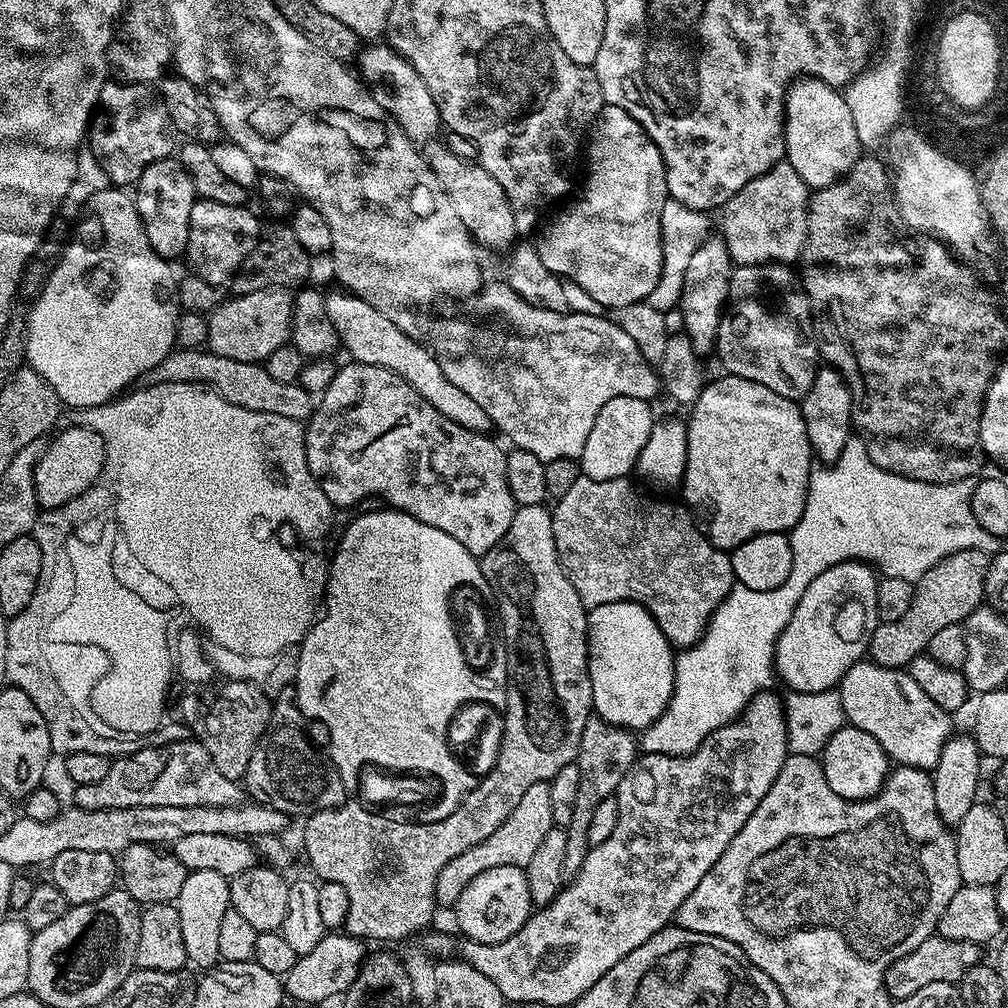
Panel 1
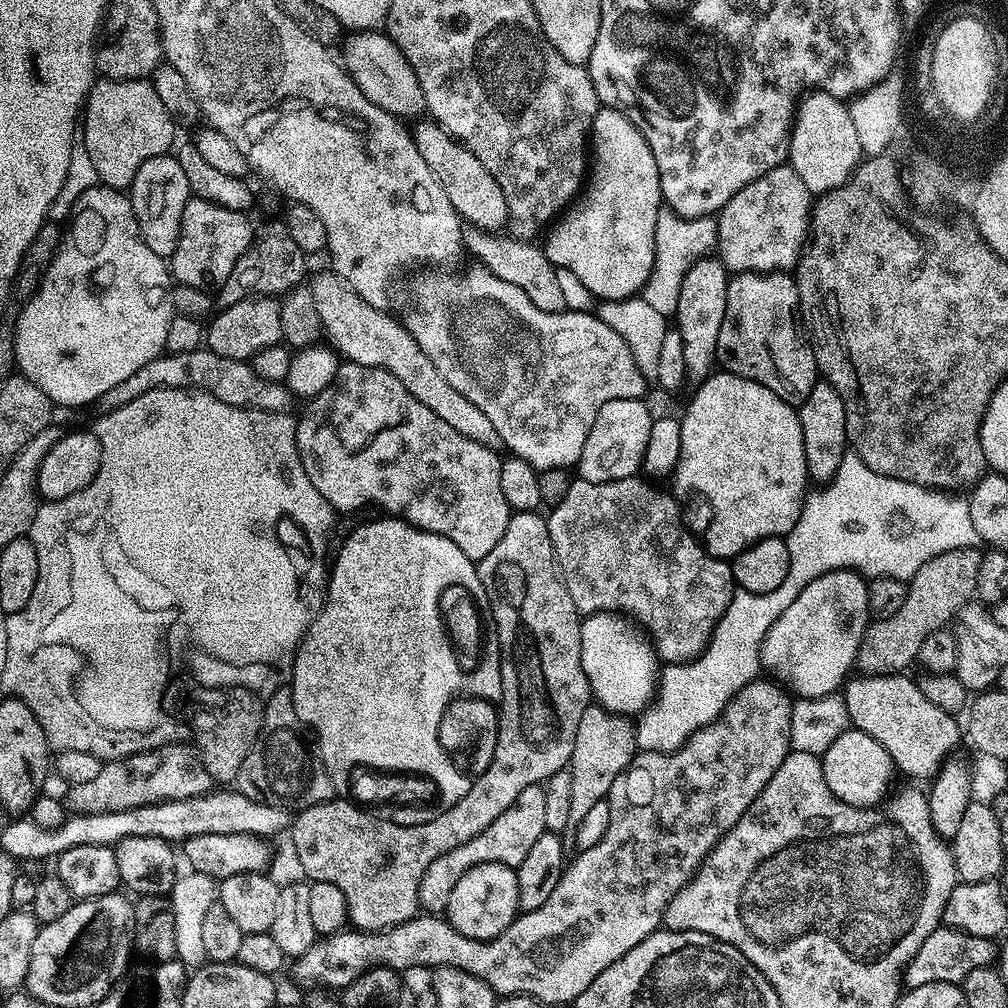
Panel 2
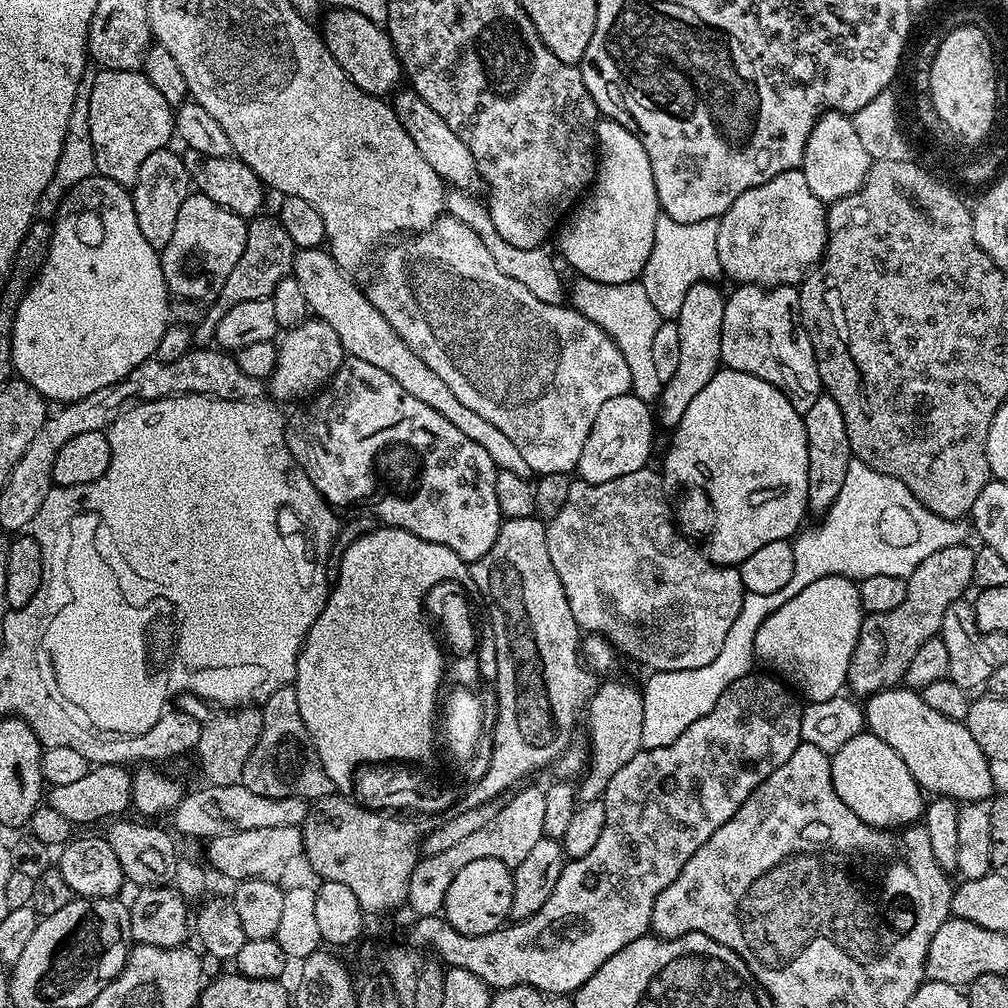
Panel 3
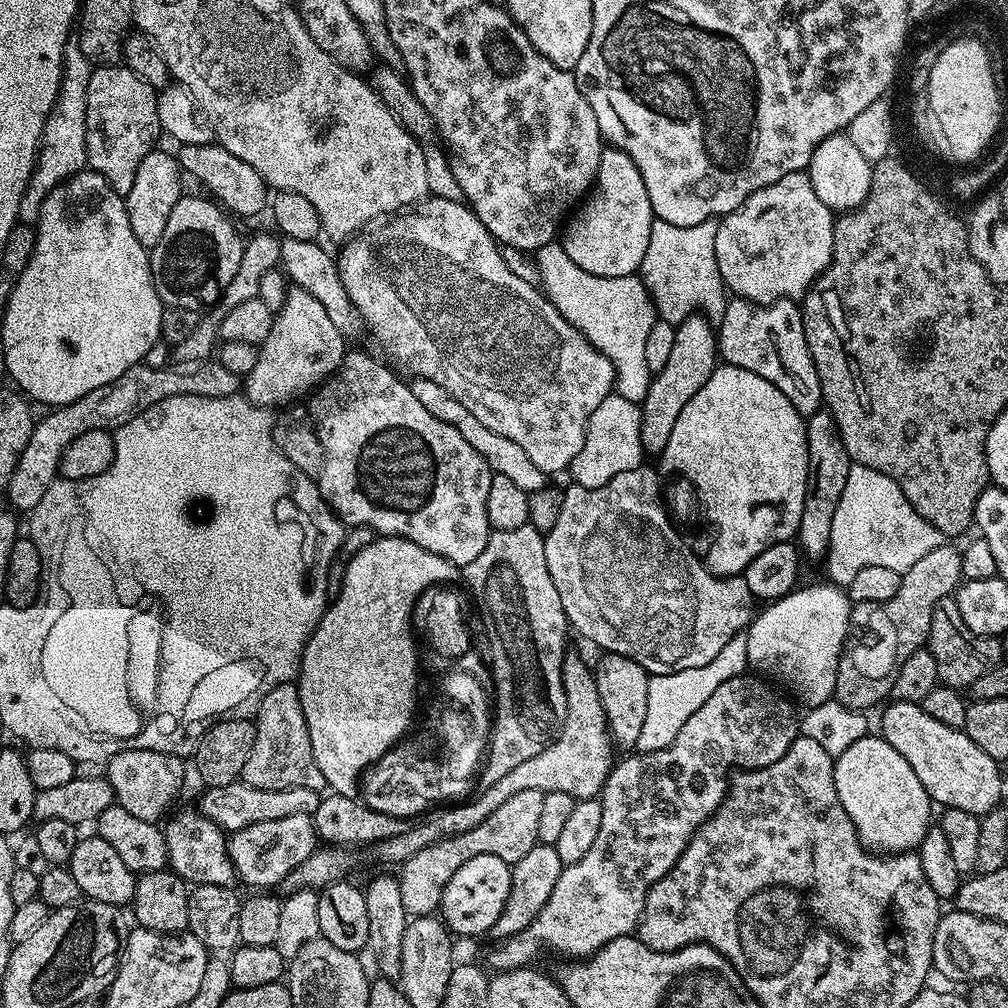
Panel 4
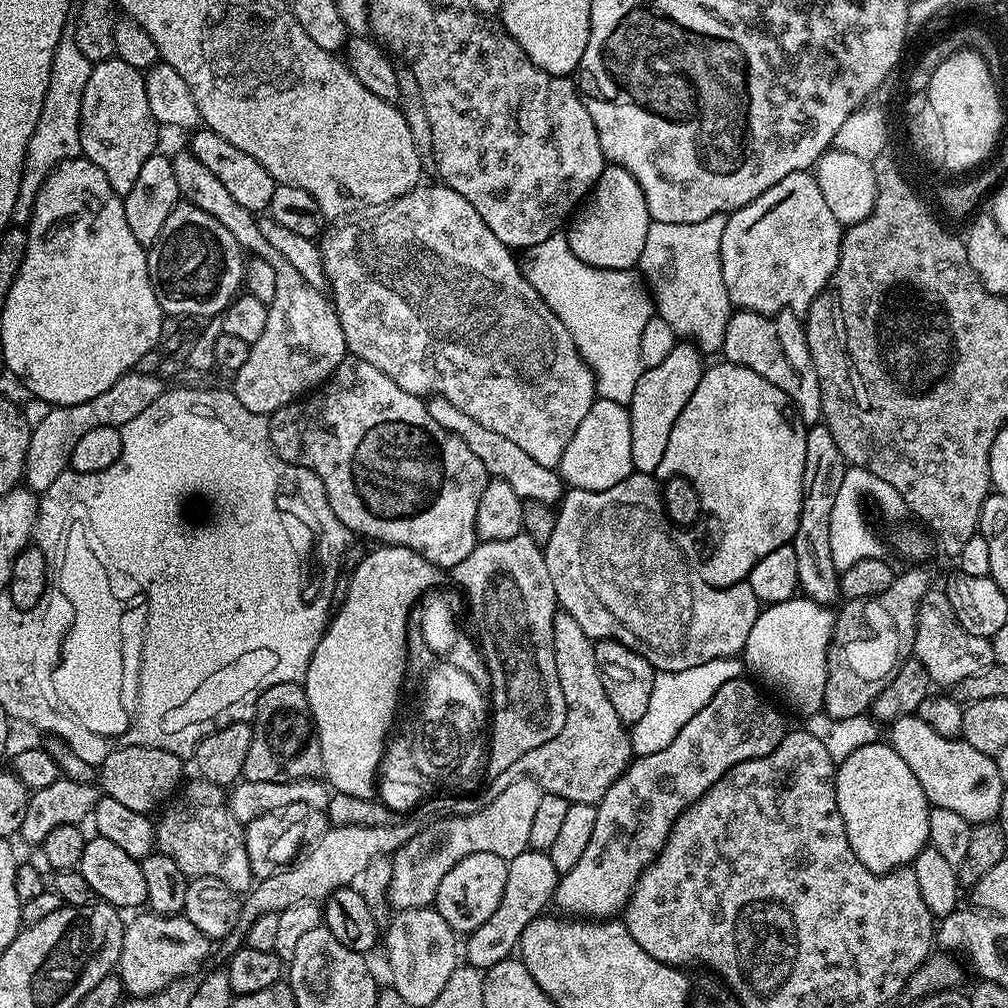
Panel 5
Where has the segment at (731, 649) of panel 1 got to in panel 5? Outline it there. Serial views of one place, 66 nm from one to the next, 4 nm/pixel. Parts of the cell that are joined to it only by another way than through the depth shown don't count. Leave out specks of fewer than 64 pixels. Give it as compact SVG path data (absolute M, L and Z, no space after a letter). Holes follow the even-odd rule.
M845 467L842 486L838 490L838 498L834 498L834 511L830 514L830 554L834 558L834 566L839 573L849 570L862 559L885 555L875 530L868 525L868 520L864 517L864 508L860 505L864 496L876 500L877 506L888 516L896 516L904 508L904 499L898 494L898 490L894 490L894 486L890 486L890 482L870 474L870 470ZM740 658L727 660L711 660L702 662L702 666L690 666L690 670L681 672L661 672L654 678L654 686L650 690L650 706L646 706L646 714L638 718L638 722L631 725L632 751L636 756L658 754L658 750L666 750L670 742L718 694L718 689L726 686L726 682L737 679L745 671L744 661Z

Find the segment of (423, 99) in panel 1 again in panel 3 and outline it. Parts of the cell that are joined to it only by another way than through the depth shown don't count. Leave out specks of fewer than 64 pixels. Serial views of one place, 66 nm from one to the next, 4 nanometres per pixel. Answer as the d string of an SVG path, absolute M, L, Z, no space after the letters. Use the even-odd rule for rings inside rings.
M332 8L322 16L322 35L326 50L334 54L334 62L346 70L350 82L371 96L387 97L395 93L402 84L400 60L392 45L392 39L381 25L370 22L366 14L354 10ZM401 80L401 81L400 81ZM388 92L388 93L387 93Z

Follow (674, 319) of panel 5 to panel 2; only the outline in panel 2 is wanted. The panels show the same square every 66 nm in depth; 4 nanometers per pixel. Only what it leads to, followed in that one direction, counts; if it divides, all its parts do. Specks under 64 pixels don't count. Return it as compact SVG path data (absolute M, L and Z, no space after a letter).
M661 206L658 210L658 226L654 230L654 266L650 278L644 283L642 298L650 302L653 310L658 310L666 318L675 317L678 310L678 294L682 290L682 278L699 260L716 248L716 216L679 216L674 209Z

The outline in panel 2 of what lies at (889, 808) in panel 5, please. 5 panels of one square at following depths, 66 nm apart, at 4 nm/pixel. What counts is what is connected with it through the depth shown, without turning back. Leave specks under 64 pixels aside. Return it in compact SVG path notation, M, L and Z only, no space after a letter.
M849 726L822 753L822 770L826 774L826 786L830 786L833 794L842 802L855 808L875 808L889 795L887 792L892 784L894 765L890 754L886 754L877 740Z

